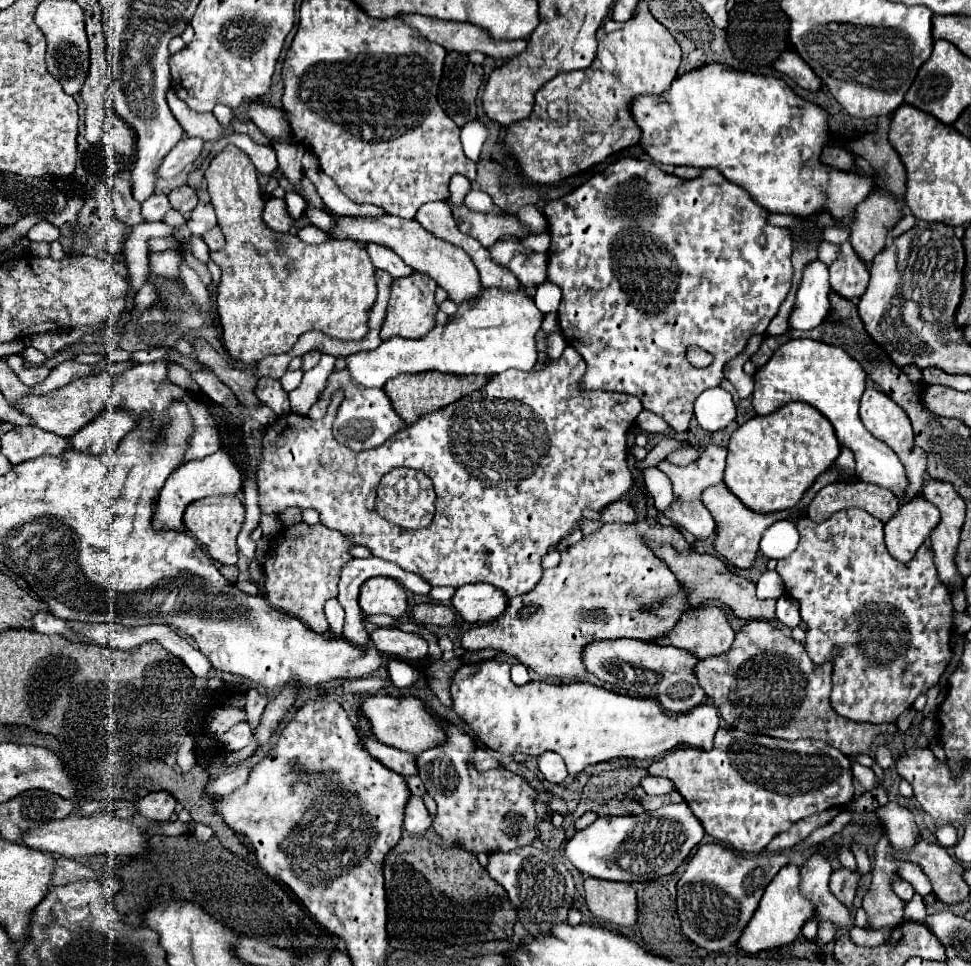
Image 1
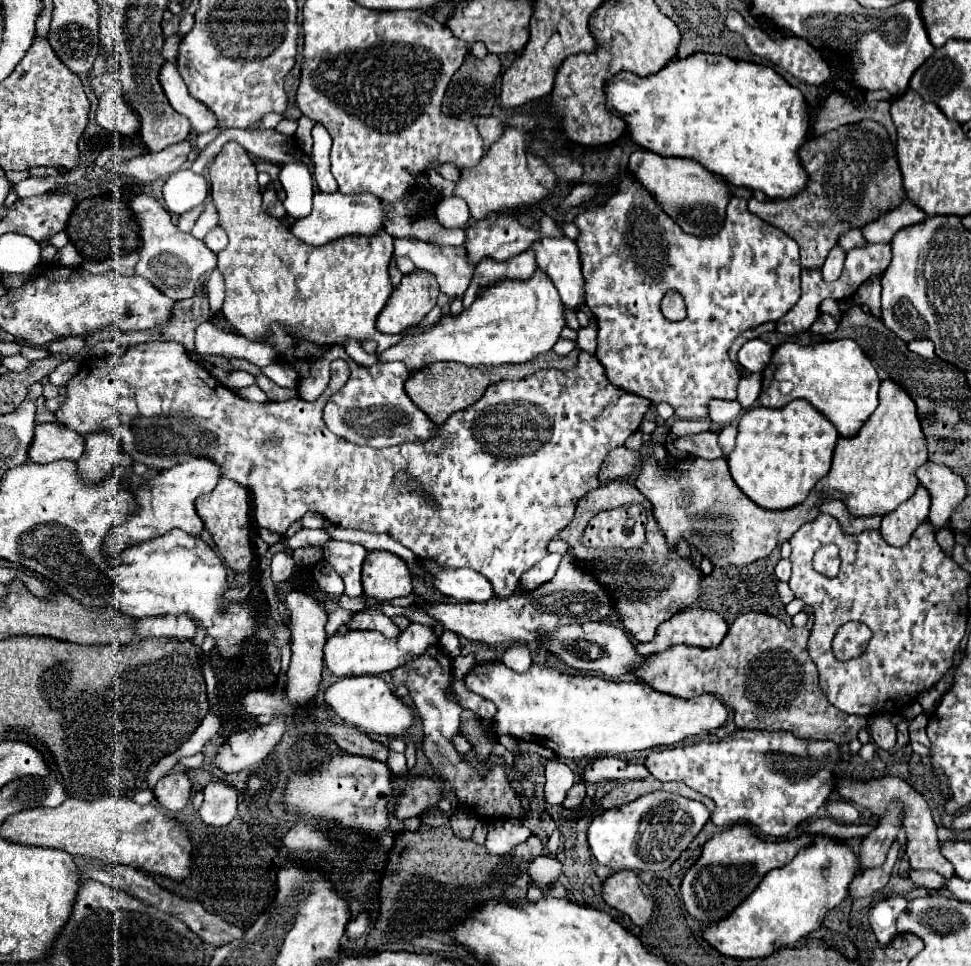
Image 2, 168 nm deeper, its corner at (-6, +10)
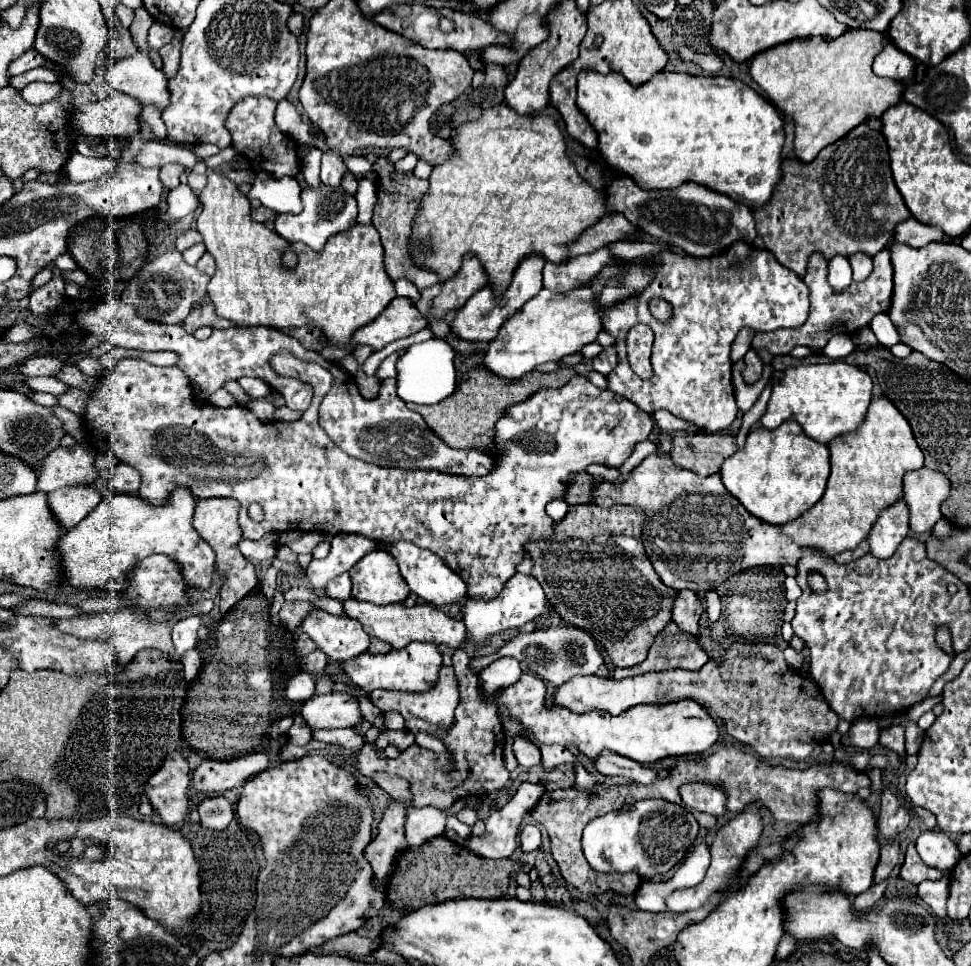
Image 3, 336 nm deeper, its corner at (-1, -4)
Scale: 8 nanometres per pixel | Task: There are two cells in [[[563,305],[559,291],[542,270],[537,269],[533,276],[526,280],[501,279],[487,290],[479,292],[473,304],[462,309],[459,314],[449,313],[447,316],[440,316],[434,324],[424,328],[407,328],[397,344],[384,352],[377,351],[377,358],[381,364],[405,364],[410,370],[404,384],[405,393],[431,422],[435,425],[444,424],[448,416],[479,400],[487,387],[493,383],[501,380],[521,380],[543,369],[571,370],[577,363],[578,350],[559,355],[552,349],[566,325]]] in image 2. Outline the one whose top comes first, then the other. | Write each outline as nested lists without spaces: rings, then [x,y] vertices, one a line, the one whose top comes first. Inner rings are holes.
[[[537,269],[533,276],[526,280],[501,279],[500,282],[489,286],[487,290],[479,292],[473,304],[469,308],[462,309],[459,314],[449,313],[447,316],[440,316],[434,324],[424,328],[407,328],[397,344],[384,352],[377,351],[377,358],[381,364],[401,362],[410,371],[439,362],[459,363],[469,367],[528,363],[552,350],[559,340],[559,334],[566,325],[563,305],[559,291],[542,270]]]
[[[552,350],[541,354],[537,359],[523,364],[500,364],[496,367],[469,367],[453,362],[429,364],[419,370],[409,371],[404,384],[405,393],[411,398],[416,408],[420,408],[435,425],[444,424],[448,416],[474,404],[485,393],[487,387],[501,380],[521,380],[543,369],[571,370],[578,360],[578,350],[570,354],[559,355]]]

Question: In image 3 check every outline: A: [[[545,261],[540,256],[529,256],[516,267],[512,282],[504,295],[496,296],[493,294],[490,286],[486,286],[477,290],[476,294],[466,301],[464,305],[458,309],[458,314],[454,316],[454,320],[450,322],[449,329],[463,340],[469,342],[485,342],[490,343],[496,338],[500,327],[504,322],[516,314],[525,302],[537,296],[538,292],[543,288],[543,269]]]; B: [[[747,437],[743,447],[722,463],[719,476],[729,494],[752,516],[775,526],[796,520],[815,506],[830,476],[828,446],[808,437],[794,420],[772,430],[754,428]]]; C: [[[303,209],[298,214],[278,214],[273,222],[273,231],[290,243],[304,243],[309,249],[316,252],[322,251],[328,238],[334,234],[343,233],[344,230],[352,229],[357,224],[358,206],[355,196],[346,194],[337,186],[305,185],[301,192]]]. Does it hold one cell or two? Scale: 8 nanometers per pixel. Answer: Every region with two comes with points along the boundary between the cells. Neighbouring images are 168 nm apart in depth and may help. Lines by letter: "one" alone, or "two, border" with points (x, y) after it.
A: one
B: one
C: one

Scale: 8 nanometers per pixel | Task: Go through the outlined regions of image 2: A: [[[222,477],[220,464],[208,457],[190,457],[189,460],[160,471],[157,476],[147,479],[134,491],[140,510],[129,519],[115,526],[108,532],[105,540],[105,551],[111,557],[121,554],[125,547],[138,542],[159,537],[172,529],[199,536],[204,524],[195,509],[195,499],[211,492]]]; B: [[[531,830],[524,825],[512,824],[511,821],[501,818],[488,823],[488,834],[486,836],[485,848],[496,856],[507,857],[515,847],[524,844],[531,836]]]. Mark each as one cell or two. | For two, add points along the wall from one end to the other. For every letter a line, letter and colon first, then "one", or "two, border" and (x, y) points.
A: one
B: one

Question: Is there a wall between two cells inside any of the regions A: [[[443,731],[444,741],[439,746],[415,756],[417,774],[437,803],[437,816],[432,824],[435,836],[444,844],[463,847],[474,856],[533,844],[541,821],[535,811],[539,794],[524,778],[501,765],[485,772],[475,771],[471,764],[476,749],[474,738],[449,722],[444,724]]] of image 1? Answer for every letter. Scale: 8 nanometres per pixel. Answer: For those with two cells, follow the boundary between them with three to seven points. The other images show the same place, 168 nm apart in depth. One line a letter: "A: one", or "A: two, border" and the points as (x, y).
A: one

